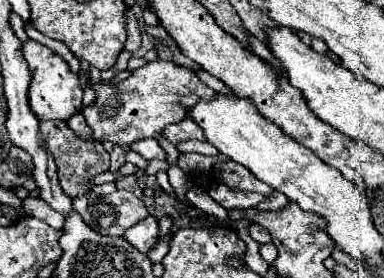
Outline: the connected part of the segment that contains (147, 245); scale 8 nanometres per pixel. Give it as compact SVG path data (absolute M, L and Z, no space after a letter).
M148 215L146 219L138 221L136 225L132 225L126 233L124 233L124 239L138 247L138 251L150 251L152 245L156 243L156 237L158 237L158 219L154 215Z

